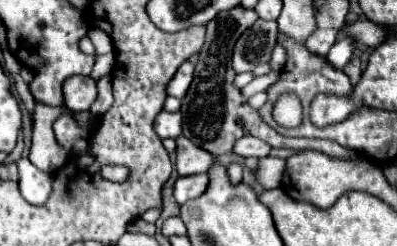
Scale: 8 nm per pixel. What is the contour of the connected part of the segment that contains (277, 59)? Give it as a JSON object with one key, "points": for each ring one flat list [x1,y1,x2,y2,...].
{"points":[[277,45,277,47,273,49,273,55,271,55,269,65,271,65,273,71,281,71,281,69,283,69,283,65,285,65,285,49,283,49,281,45]]}

